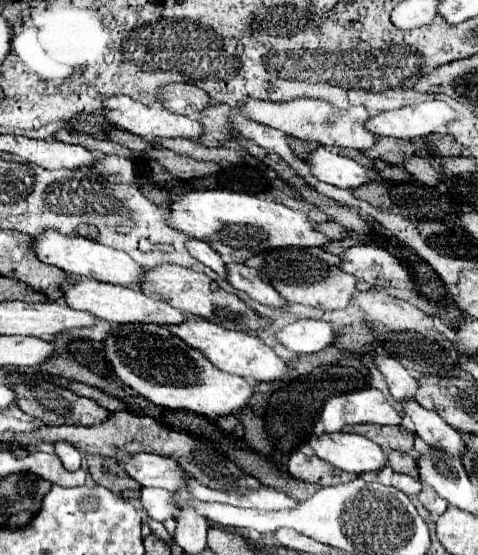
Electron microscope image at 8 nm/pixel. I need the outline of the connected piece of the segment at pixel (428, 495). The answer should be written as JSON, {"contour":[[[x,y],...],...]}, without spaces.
{"contour":[[[423,488],[419,494],[417,494],[419,502],[433,514],[433,516],[441,516],[445,510],[447,510],[447,500],[443,500],[435,490],[431,488]]]}

